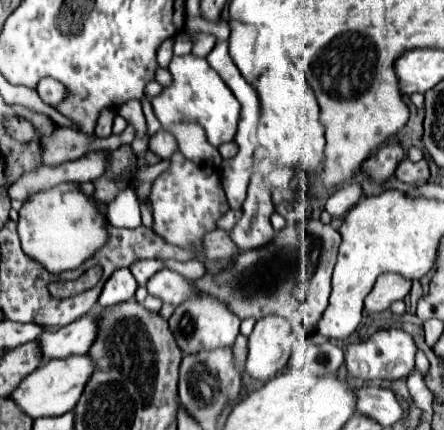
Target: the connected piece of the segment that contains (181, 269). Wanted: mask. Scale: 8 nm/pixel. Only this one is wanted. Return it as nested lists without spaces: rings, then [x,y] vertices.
[[[164,261],[164,267],[168,267],[168,269],[180,273],[180,275],[182,275],[184,279],[188,279],[188,281],[198,279],[200,273],[204,273],[202,265],[200,265],[200,263],[192,263],[192,261],[188,261],[188,263],[180,263],[180,261]]]

